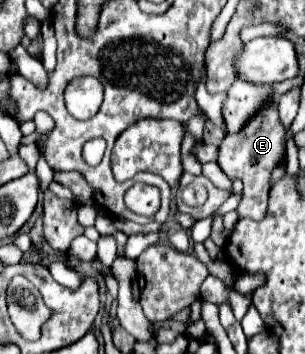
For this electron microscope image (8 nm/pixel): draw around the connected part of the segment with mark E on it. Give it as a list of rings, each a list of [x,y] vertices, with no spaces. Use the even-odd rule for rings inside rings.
[[[267,108],[263,116],[255,116],[251,124],[239,134],[227,134],[219,144],[219,166],[229,178],[241,178],[245,184],[245,198],[239,204],[237,212],[241,216],[255,216],[261,218],[267,210],[267,192],[271,174],[279,164],[285,164],[285,132],[279,128],[279,116],[275,116],[275,108]]]

